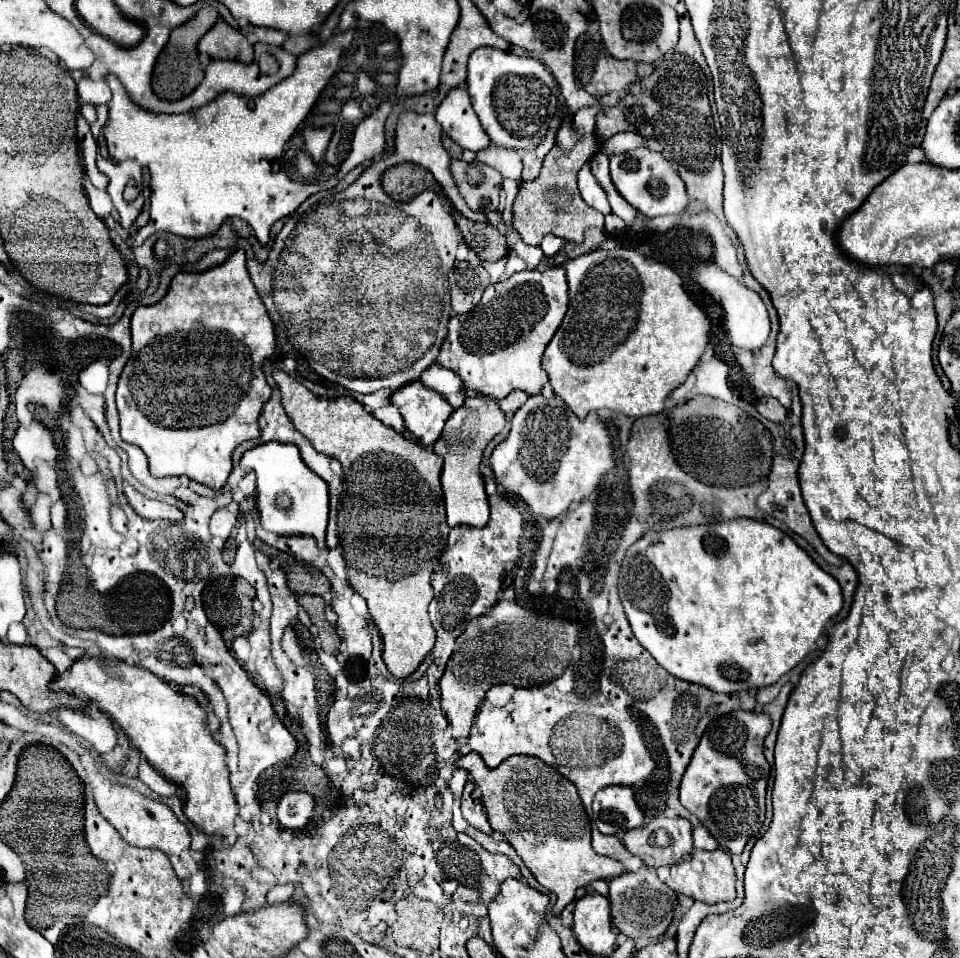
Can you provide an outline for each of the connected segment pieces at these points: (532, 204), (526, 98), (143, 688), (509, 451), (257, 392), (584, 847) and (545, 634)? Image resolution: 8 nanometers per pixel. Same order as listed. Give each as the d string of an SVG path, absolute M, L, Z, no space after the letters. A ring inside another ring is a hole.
M601 104L581 108L573 116L573 126L581 132L579 142L569 152L561 148L553 148L543 162L543 170L537 180L523 182L515 202L513 202L513 226L529 246L539 246L545 234L553 234L571 242L583 242L585 228L605 228L605 216L595 208L587 206L577 188L577 174L585 162L589 162L595 154L597 140L595 140L595 114L601 110Z
M489 46L477 48L469 58L467 92L491 142L503 148L535 148L559 110L557 82L543 62Z
M103 656L79 658L67 672L55 678L51 688L95 702L165 780L185 790L185 816L207 836L221 836L227 844L235 842L233 822L239 808L229 784L225 748L213 740L205 726L207 714L195 698L173 692L165 680L145 668Z
M541 394L531 396L511 418L511 432L509 436L493 450L491 468L495 472L495 482L505 490L513 492L527 502L533 516L553 520L567 512L573 502L583 502L599 488L601 478L615 468L613 460L613 446L607 424L597 416L597 412L589 412L585 420L579 418L569 410L569 406L559 398L543 398Z
M235 250L223 264L217 264L205 272L199 274L189 274L189 272L179 272L169 286L169 292L163 296L163 300L159 300L153 306L139 306L131 318L131 336L133 336L133 354L127 362L127 366L123 368L123 374L119 378L119 386L117 386L117 408L119 408L119 416L121 416L121 438L125 442L131 442L135 446L139 446L145 456L149 458L149 472L157 478L165 478L165 476L187 476L195 482L201 482L213 490L221 490L233 470L233 462L231 462L231 454L233 450L243 444L245 440L255 440L261 436L259 432L259 424L257 418L261 414L263 404L271 398L271 386L265 380L265 374L261 370L261 364L267 356L273 354L275 350L275 330L273 330L273 322L263 306L263 302L259 300L259 294L255 292L255 286L251 284L251 278L247 274L247 264L245 264L245 252L243 250Z
M477 752L461 756L457 766L465 768L481 788L481 800L491 828L507 838L535 880L557 896L551 910L553 916L563 912L575 898L577 888L585 888L599 878L611 880L625 872L621 862L599 856L593 850L591 826L581 798L575 786L567 778L563 780L553 766L533 756L511 756L497 768L487 768Z
M507 600L497 602L483 616L471 618L467 622L467 630L455 640L455 650L453 650L453 654L447 662L445 674L441 678L441 704L443 704L443 710L447 714L451 728L453 728L453 738L469 736L469 730L471 730L471 724L475 718L475 710L491 686L513 684L517 688L529 688L529 686L535 688L535 686L545 686L547 680L555 680L555 676L567 672L571 654L577 650L577 644L575 644L579 638L577 634L579 634L579 628L561 618L539 616L525 608L521 608L521 614L519 614L519 606L517 606L517 614L515 614L515 602L507 602Z

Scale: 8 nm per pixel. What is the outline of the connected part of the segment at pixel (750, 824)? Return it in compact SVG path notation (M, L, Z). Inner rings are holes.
M739 710L713 720L707 726L681 780L681 804L693 816L697 816L701 824L721 844L721 848L729 850L731 854L741 854L747 840L761 830L765 820L765 790L771 768L763 756L763 740L769 732L771 732L771 718L765 714Z

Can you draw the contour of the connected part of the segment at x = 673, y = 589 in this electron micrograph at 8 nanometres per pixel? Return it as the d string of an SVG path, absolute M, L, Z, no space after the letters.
M729 520L729 522L717 522L707 526L687 526L687 528L673 528L665 532L647 532L641 540L635 542L625 554L621 576L619 576L619 596L627 614L627 620L631 624L631 630L635 638L643 644L643 648L675 678L693 682L699 686L709 688L711 692L747 692L751 688L763 688L775 684L783 674L793 670L809 652L817 648L817 640L823 636L825 624L841 610L843 596L839 582L823 572L805 550L801 550L785 532L779 528L773 528L765 522L757 520Z

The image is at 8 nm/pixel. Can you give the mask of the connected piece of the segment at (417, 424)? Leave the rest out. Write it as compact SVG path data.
M411 382L411 384L395 390L395 392L391 394L391 402L393 402L395 406L399 406L399 412L401 412L401 416L403 416L403 422L405 422L407 430L409 430L423 446L433 444L433 442L441 436L443 424L445 424L445 420L449 418L449 414L453 412L451 404L449 404L441 394L437 394L435 390L425 388L421 382Z

